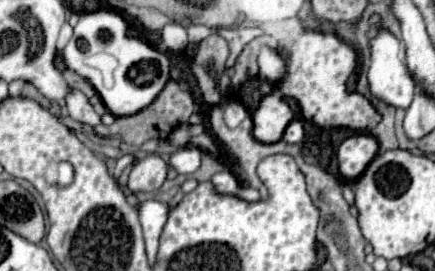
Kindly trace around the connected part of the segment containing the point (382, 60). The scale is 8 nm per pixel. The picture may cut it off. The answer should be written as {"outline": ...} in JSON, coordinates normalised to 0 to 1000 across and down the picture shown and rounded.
{"outline":[[[855,63],[855,100],[846,114],[851,151],[855,151],[855,240],[846,262],[846,306],[851,306],[851,336],[855,351],[864,351],[869,365],[906,387],[906,395],[924,395],[938,402],[947,365],[952,365],[952,336],[956,336],[956,299],[938,277],[933,255],[933,225],[929,225],[929,173],[920,159],[920,144],[910,144],[897,114],[874,114],[869,92],[869,63]]]}

